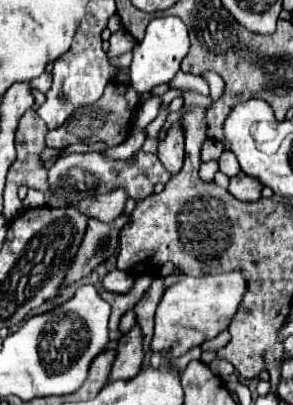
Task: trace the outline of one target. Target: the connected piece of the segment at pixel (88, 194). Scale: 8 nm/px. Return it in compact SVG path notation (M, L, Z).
M88 152L88 154L68 154L60 156L54 166L48 170L48 184L52 188L52 194L48 196L48 204L52 208L66 206L66 200L84 200L100 194L108 194L114 188L126 188L130 198L144 200L154 192L154 186L158 182L166 184L170 180L170 174L164 170L156 154L144 154L138 152L134 156L134 162L124 160L106 160L100 152Z

